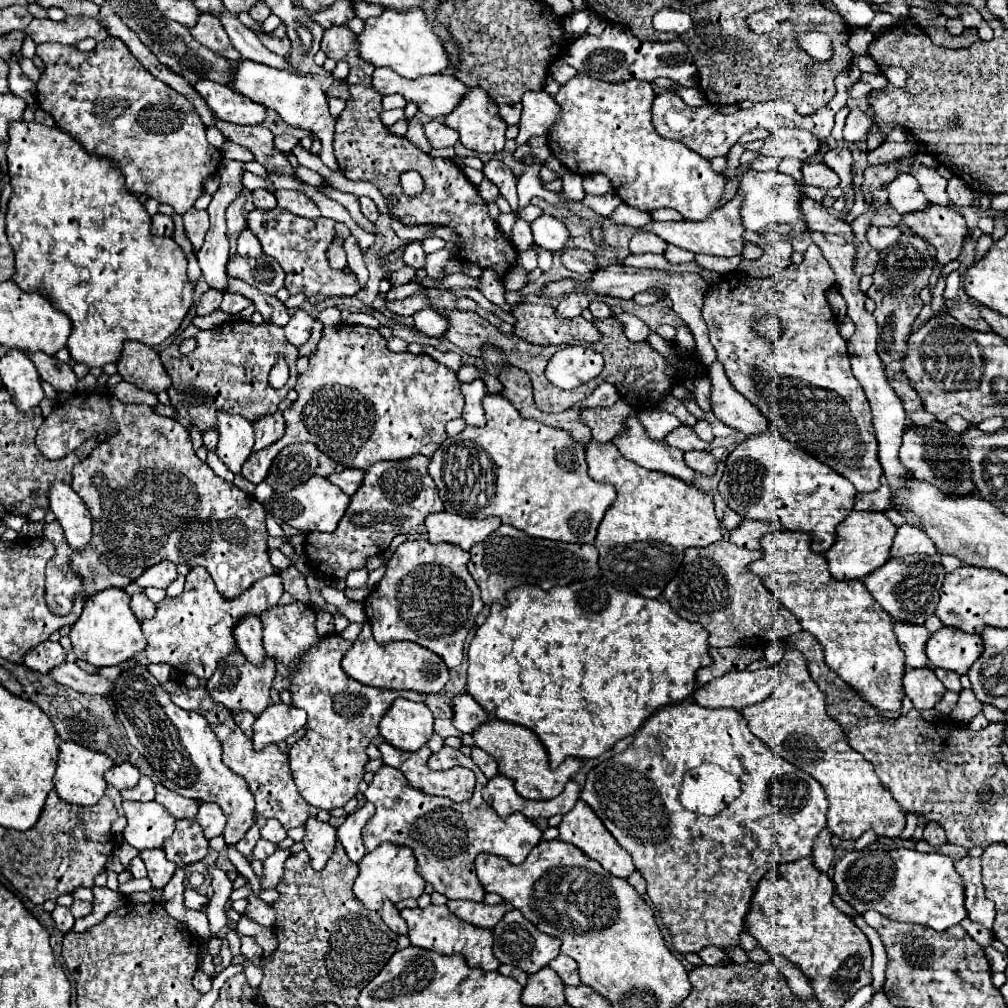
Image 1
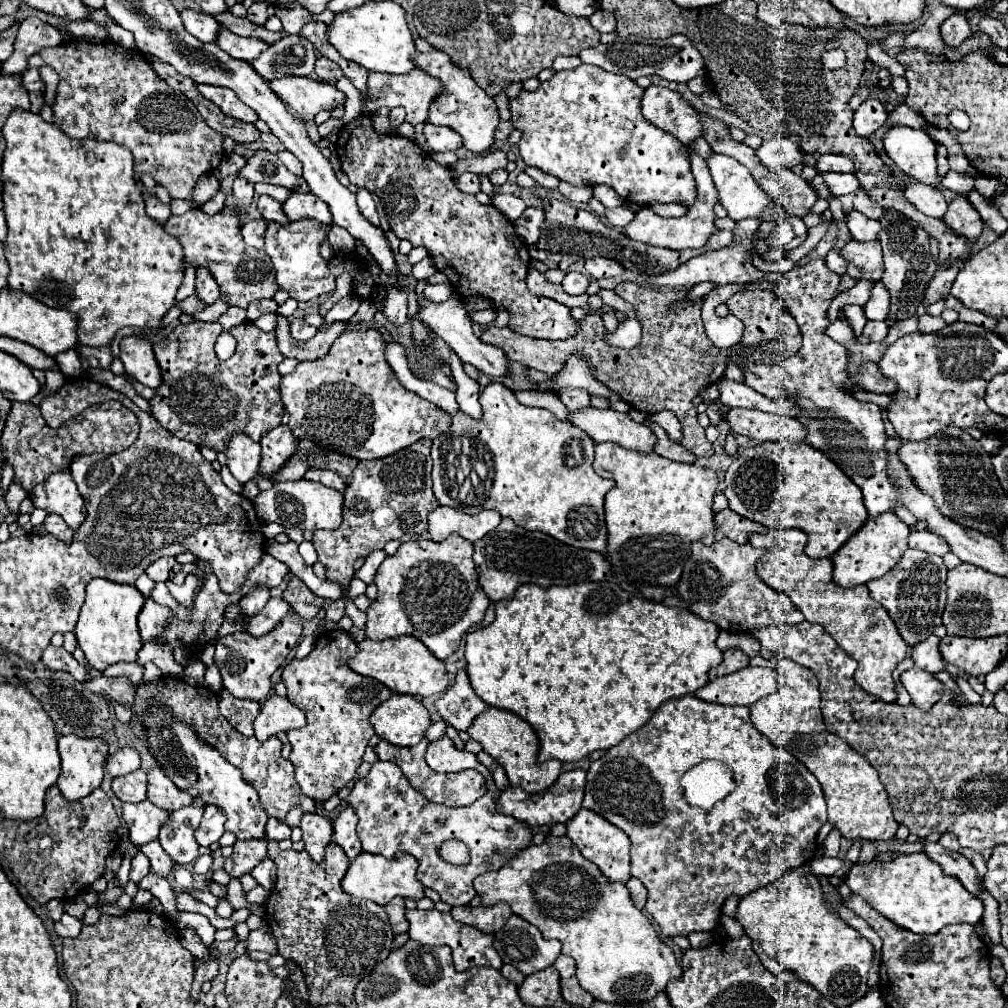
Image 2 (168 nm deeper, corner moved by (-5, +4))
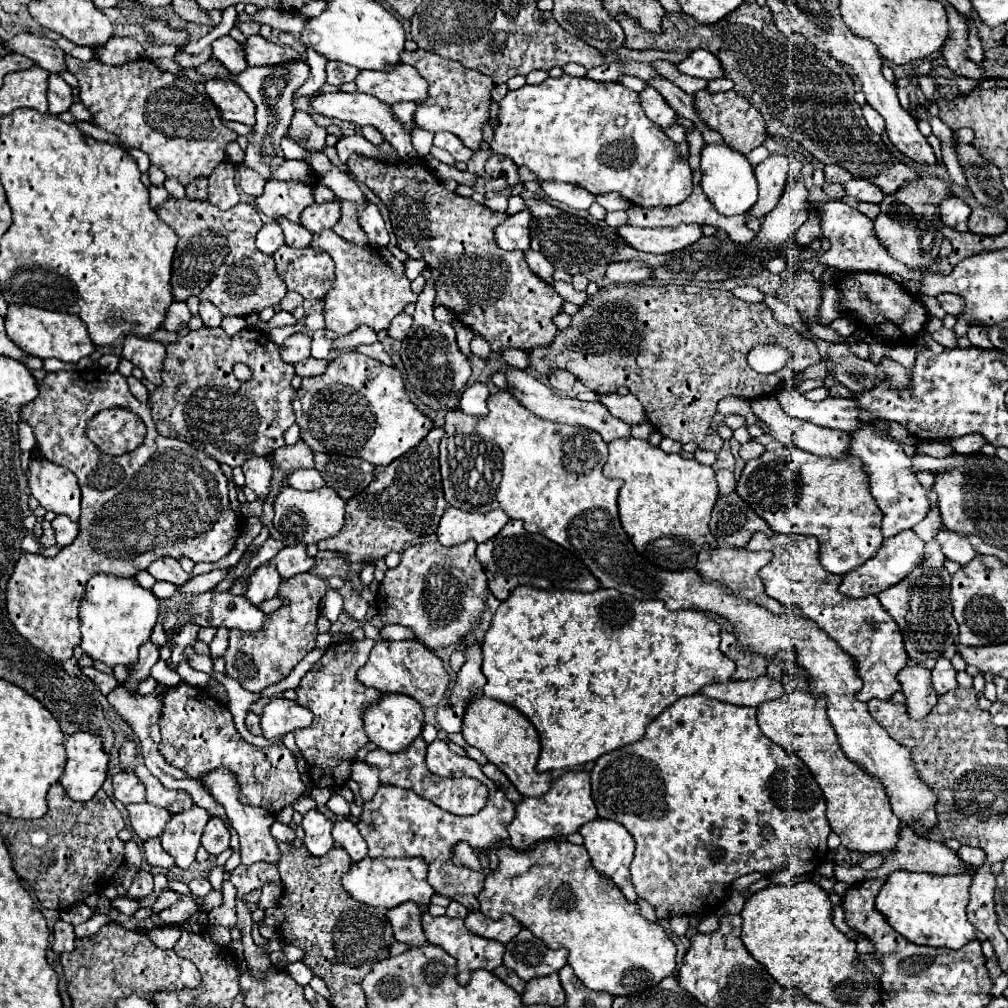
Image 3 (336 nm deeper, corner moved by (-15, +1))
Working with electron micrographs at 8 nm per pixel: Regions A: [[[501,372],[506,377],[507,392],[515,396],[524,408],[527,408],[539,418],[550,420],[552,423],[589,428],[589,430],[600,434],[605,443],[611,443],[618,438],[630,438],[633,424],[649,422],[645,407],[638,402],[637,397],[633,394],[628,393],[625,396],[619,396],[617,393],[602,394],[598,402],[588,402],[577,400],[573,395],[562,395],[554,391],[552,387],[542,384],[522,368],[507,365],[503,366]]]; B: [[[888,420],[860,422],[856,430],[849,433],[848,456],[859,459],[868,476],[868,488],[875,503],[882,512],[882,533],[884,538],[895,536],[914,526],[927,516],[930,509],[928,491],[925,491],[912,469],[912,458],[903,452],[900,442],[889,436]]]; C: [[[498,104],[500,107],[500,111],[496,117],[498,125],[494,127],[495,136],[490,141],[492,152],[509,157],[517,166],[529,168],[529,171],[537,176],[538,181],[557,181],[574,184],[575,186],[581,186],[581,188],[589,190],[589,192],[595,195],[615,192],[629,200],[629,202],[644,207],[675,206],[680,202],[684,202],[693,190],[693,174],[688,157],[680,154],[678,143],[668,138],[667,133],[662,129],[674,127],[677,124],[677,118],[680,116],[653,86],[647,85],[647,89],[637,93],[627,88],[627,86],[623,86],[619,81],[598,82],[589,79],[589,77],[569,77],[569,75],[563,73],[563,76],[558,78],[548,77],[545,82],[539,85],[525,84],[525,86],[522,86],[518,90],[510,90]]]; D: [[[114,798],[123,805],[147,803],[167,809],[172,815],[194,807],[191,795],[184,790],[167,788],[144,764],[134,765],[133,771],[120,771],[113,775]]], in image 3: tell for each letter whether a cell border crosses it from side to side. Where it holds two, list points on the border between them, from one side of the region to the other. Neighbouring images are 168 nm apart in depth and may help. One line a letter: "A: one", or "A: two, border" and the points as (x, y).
A: two, border (598, 401), (614, 415), (631, 425)
B: one
C: two, border (640, 93), (640, 106), (644, 113), (661, 129)
D: two, border (133, 771), (144, 783), (146, 800)

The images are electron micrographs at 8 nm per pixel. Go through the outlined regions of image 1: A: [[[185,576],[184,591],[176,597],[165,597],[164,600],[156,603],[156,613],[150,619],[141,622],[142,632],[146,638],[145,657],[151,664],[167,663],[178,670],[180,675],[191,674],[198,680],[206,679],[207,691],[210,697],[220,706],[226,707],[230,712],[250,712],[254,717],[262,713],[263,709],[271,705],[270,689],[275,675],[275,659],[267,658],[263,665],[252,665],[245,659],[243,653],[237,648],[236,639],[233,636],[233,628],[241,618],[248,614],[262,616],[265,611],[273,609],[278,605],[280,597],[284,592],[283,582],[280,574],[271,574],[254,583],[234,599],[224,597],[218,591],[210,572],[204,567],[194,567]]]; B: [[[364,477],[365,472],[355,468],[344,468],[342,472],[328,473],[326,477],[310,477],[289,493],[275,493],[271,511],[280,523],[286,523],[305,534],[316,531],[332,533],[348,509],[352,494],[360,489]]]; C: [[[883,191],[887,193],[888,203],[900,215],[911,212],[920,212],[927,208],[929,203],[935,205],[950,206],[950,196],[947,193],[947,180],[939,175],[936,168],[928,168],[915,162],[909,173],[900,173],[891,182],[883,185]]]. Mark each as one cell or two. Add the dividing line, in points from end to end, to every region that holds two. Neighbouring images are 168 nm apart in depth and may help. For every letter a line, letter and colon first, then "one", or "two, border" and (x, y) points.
A: two, border (239, 650), (226, 656), (207, 680)
B: two, border (326, 476), (332, 483), (350, 496)
C: two, border (909, 172), (919, 185), (921, 193), (929, 202)

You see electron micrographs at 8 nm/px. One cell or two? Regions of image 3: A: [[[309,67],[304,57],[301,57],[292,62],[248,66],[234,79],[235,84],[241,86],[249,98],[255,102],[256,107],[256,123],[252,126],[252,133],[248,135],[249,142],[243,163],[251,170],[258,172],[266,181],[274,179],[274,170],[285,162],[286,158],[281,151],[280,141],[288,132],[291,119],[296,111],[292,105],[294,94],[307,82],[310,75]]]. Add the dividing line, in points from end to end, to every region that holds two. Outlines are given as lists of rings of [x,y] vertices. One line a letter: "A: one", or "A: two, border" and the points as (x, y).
A: one

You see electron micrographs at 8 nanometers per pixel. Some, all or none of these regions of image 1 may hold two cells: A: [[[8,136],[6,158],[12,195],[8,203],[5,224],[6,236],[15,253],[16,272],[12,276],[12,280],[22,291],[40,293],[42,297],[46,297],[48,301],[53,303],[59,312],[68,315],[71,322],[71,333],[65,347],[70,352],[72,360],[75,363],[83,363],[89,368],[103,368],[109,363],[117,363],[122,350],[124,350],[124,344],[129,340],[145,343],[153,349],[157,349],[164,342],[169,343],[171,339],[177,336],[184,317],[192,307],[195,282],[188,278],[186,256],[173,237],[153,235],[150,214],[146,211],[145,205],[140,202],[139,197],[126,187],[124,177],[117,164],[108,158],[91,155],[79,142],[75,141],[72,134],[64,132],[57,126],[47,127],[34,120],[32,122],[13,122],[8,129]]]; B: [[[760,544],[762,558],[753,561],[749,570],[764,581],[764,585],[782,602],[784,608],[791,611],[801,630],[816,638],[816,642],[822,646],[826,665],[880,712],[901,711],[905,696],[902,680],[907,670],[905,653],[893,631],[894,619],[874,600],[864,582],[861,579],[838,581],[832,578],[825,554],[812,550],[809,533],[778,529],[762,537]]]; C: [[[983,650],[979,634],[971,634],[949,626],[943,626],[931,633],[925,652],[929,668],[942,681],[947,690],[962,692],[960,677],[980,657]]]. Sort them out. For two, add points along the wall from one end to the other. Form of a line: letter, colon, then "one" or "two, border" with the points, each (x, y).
A: one
B: one
C: two, border (929, 666), (932, 664), (940, 668), (954, 670), (960, 676)

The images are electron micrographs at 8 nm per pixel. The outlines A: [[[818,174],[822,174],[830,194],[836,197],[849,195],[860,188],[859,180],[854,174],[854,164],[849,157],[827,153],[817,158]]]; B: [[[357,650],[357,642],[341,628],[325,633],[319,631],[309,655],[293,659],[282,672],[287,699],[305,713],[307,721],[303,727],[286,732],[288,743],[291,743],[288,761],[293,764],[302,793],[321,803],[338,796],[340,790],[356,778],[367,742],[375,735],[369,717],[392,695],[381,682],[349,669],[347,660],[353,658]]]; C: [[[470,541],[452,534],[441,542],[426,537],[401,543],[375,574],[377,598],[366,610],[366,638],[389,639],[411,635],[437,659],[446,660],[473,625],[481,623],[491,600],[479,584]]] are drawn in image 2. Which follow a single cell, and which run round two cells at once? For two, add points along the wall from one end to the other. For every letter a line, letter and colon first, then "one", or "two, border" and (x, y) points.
A: two, border (853, 173), (830, 171), (822, 174)
B: one
C: one

